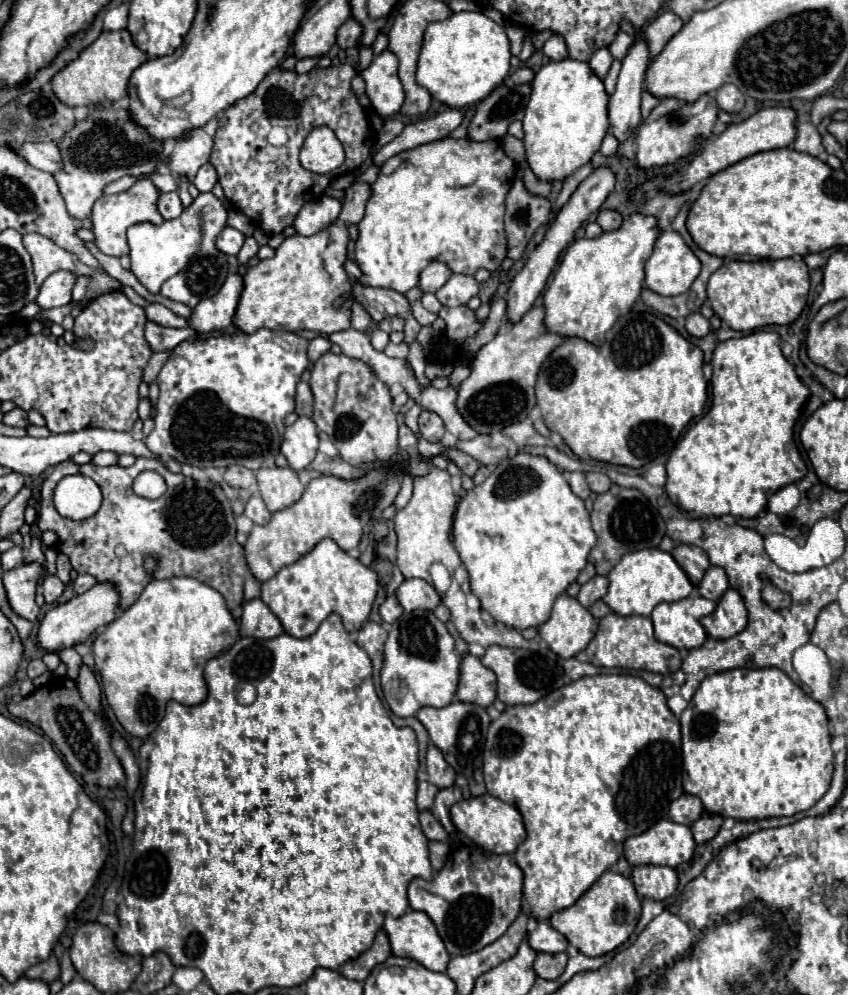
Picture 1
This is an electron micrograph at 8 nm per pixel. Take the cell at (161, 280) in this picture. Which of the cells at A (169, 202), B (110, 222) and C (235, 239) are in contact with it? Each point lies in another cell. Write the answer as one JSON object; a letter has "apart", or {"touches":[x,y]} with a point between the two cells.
{"A":{"touches":[175,217]},"B":{"touches":[138,223]},"C":{"touches":[216,240]}}

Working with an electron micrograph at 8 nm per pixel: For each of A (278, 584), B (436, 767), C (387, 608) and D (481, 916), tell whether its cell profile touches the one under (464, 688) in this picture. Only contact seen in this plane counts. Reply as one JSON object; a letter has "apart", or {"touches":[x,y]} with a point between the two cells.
{"A":"apart","B":"apart","C":"apart","D":"apart"}

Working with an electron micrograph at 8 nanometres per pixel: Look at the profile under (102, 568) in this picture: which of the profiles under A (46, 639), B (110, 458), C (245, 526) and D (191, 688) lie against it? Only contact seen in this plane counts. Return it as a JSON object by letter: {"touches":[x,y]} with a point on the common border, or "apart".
{"A":{"touches":[116,589]},"B":{"touches":[103,466]},"C":{"touches":[235,534]},"D":{"touches":[182,576]}}

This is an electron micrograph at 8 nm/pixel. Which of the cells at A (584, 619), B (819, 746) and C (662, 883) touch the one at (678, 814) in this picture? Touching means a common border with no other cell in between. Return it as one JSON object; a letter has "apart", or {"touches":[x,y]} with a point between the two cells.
{"A":"apart","B":{"touches":[698,797]},"C":"apart"}

